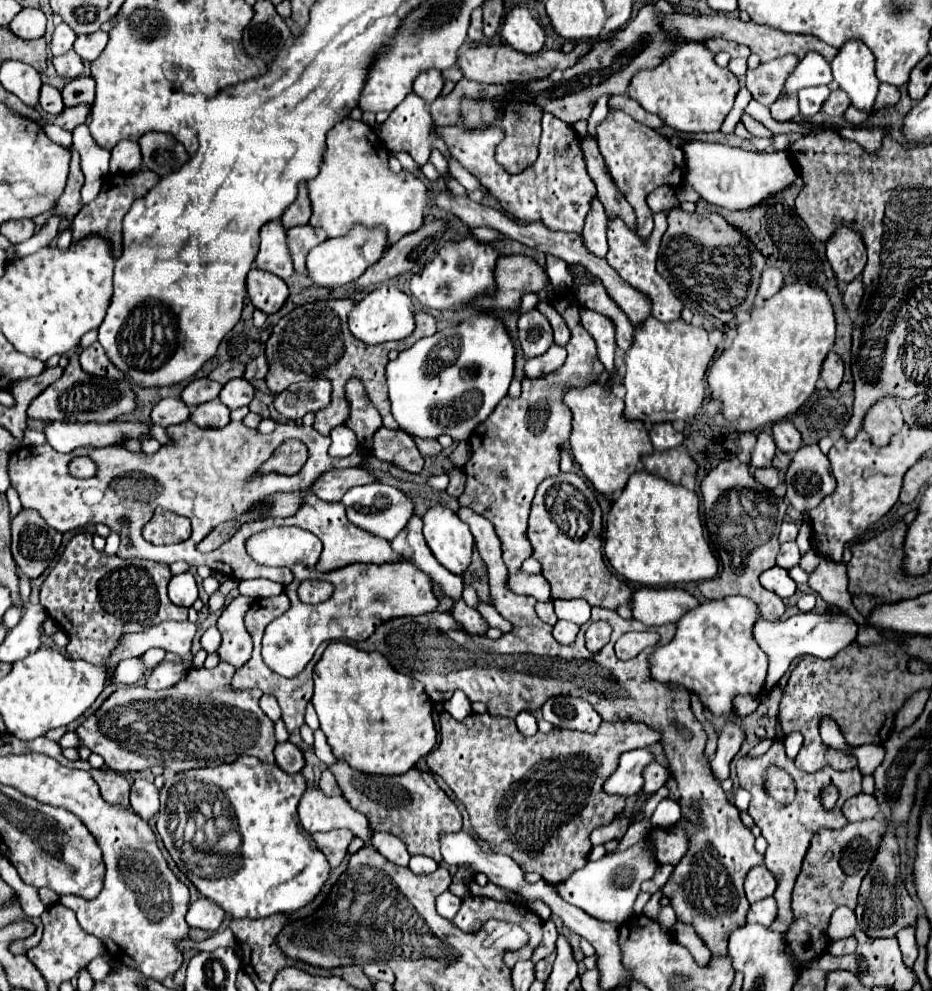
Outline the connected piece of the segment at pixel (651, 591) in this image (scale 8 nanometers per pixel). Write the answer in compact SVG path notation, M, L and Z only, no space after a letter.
M637 588L633 592L633 618L645 626L677 624L701 602L681 588Z

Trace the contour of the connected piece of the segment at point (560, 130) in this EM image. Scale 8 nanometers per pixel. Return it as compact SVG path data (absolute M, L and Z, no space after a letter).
M553 114L543 116L543 136L539 144L539 158L537 162L523 170L521 174L509 174L499 166L493 158L495 146L503 138L499 128L485 128L485 130L465 130L459 126L445 126L433 128L435 136L443 138L447 150L453 160L457 160L463 168L467 168L489 192L501 202L505 212L511 218L523 224L543 222L549 230L563 230L563 232L581 232L583 220L589 210L591 198L595 196L595 184L587 174L583 152L579 148L579 138L567 122L559 120Z

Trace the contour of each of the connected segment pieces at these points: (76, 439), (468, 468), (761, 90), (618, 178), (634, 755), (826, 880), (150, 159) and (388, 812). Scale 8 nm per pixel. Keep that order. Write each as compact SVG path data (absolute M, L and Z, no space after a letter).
M51 422L45 426L47 442L57 452L71 452L77 446L115 446L123 442L127 436L139 438L141 434L149 434L143 422L107 422L107 424L67 424L67 422Z
M567 292L567 294L563 294L563 296L557 296L553 302L551 302L553 306L555 306L555 310L563 316L563 320L567 322L567 326L569 326L569 330L571 330L571 340L567 342L567 360L565 360L565 364L559 368L559 370L555 370L555 372L551 372L551 374L547 374L547 376L541 376L541 378L537 378L537 380L529 380L529 378L525 378L523 380L523 392L521 392L521 396L517 398L517 400L511 400L509 396L505 396L499 404L497 404L497 408L489 414L489 418L483 422L483 424L479 424L479 428L475 428L475 432L471 434L471 440L469 440L469 444L471 444L471 458L469 458L469 462L463 466L463 472L465 472L465 476L467 476L467 488L465 488L465 492L458 498L460 506L473 506L473 510L475 511L475 506L479 506L478 514L481 514L491 522L493 522L495 531L501 540L502 543L502 552L503 552L503 562L509 568L509 574L511 574L511 578L509 578L509 588L511 590L515 590L517 594L529 594L529 596L533 596L535 600L539 600L539 602L549 602L551 600L551 588L549 588L549 584L547 584L547 580L543 578L543 576L539 576L539 574L523 574L521 570L519 570L519 566L523 564L523 560L527 560L529 556L531 556L531 544L529 544L529 540L527 540L527 516L529 516L529 506L531 506L531 500L533 500L533 494L535 494L535 488L545 480L545 478L549 478L549 476L555 476L555 474L559 474L559 448L561 448L561 444L565 442L565 440L569 440L569 432L571 432L571 412L569 412L569 408L565 406L565 402L563 402L563 396L569 392L569 388L573 388L573 386L577 386L577 388L585 388L585 386L589 386L591 382L595 382L597 380L597 376L603 372L603 364L601 364L601 360L599 360L599 356L597 356L597 344L595 344L595 340L593 340L593 336L589 336L589 332L583 328L583 324L581 324L581 302L577 300L577 296L573 294L573 292Z
M783 56L779 60L771 60L767 64L759 64L755 70L747 70L745 86L753 94L757 102L763 106L771 106L783 92L783 84L787 76L795 70L799 60L795 56Z
M611 112L599 124L597 144L615 186L619 192L623 192L637 214L636 234L641 238L648 237L654 228L654 220L647 206L647 196L661 186L677 188L685 180L685 156L681 148L671 146L665 136L657 134L645 124L631 120L631 116L623 112Z
M647 748L639 750L627 750L619 758L619 768L615 774L611 774L605 782L605 792L607 794L617 794L617 796L635 796L643 788L643 778L641 772L647 762L653 762L653 754Z
M871 818L871 820L847 824L839 830L823 828L813 836L811 848L807 850L803 868L793 888L791 908L795 912L795 922L785 934L787 950L793 954L797 966L803 966L811 958L821 956L827 950L827 940L825 940L823 930L833 910L837 906L849 906L849 908L857 906L861 880L867 874L877 854L879 842L889 826L891 824L885 818Z
M147 132L139 140L139 146L143 154L143 164L159 176L177 172L189 160L183 144L165 132Z
M337 762L329 770L335 774L347 802L357 812L367 816L371 830L391 832L399 836L407 844L409 854L425 854L431 856L435 862L441 862L441 854L439 854L441 834L461 830L461 814L457 806L437 786L433 776L425 770L411 768L401 776L373 776L373 774L351 770L345 762Z

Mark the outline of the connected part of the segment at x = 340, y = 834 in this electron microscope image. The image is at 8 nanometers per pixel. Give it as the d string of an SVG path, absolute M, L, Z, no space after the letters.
M331 830L331 832L317 832L313 834L313 840L317 842L317 850L321 850L327 856L327 862L331 868L337 868L341 864L341 860L347 854L347 846L353 840L353 832L351 830Z

